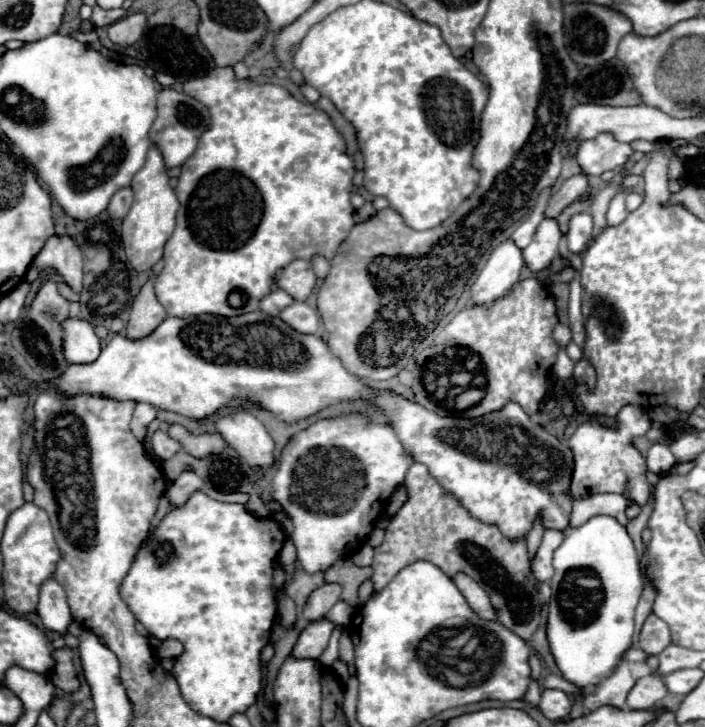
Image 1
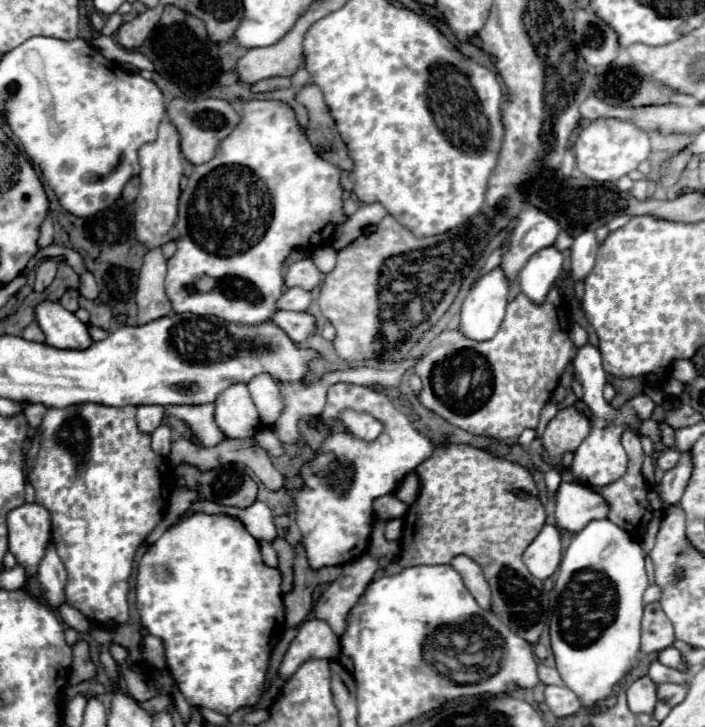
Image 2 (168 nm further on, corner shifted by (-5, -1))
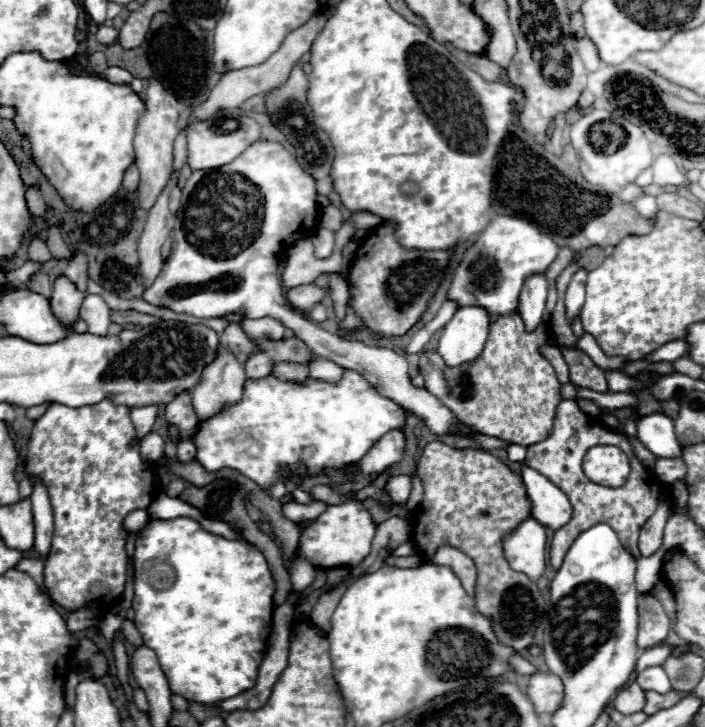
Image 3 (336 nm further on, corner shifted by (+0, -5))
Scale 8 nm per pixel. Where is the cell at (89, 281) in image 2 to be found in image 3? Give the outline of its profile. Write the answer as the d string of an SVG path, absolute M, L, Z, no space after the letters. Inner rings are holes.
M86 295L84 303L82 303L82 309L80 309L80 317L86 321L88 333L108 335L110 309L100 295Z

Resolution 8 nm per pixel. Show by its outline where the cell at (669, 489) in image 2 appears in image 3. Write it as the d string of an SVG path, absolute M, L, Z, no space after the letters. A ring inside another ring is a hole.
M662 497L662 503L660 503L658 511L640 529L638 549L640 549L642 557L650 557L660 549L662 533L664 533L664 525L666 525L668 517L670 517L670 503L666 503L666 497Z

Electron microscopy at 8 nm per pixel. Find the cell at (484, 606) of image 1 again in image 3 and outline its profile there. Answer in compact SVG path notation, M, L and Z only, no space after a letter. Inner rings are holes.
M444 545L440 549L436 549L436 553L430 557L430 561L434 565L446 565L450 567L456 577L460 579L462 587L466 589L468 595L474 595L474 585L476 585L476 565L474 561L464 555L460 549L456 547L450 547L450 545Z

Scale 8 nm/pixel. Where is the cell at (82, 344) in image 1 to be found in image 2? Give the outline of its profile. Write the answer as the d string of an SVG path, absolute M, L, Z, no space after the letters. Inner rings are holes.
M43 301L35 309L35 317L45 333L47 345L53 345L57 349L87 349L93 345L89 327L59 303Z

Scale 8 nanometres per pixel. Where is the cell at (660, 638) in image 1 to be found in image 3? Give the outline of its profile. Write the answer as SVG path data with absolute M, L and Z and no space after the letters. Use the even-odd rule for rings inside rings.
M642 593L638 597L638 613L640 613L638 647L648 649L654 645L660 645L672 627L660 601L650 593Z

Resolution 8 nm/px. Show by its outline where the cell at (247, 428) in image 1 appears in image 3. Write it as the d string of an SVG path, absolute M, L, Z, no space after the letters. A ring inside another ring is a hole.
M220 345L216 361L204 367L196 389L192 389L192 405L198 419L208 419L224 405L240 401L244 381L244 365L226 347Z

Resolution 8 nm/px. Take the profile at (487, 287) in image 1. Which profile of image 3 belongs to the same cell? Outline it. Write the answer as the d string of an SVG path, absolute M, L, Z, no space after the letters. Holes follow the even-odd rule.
M460 307L442 329L438 353L448 367L470 363L480 357L492 317L480 307Z

